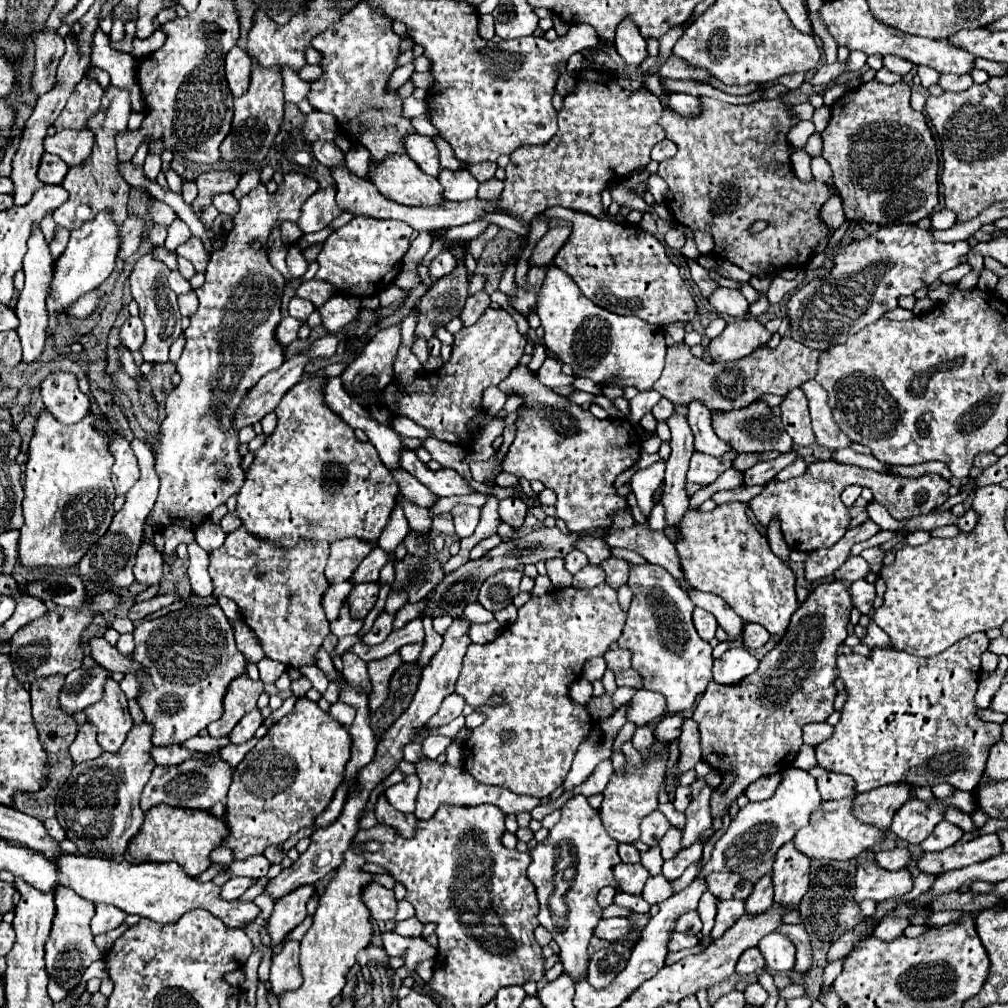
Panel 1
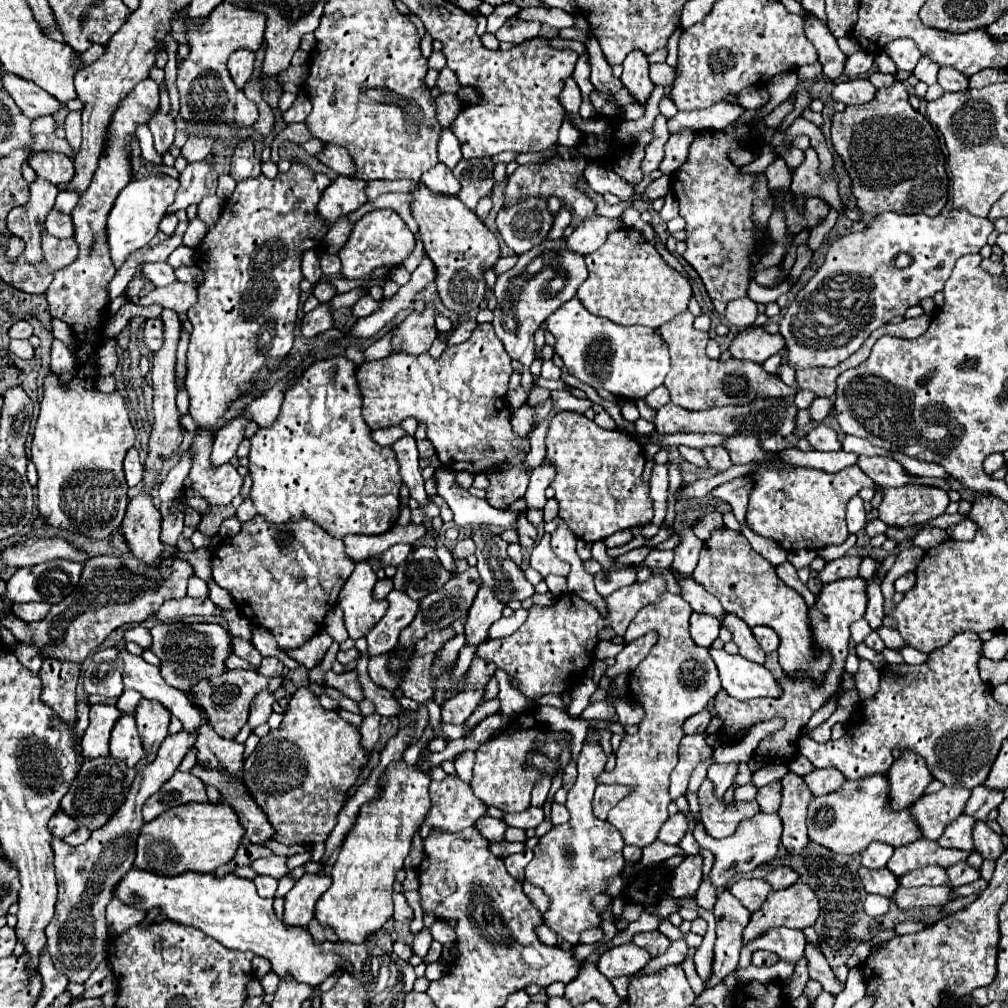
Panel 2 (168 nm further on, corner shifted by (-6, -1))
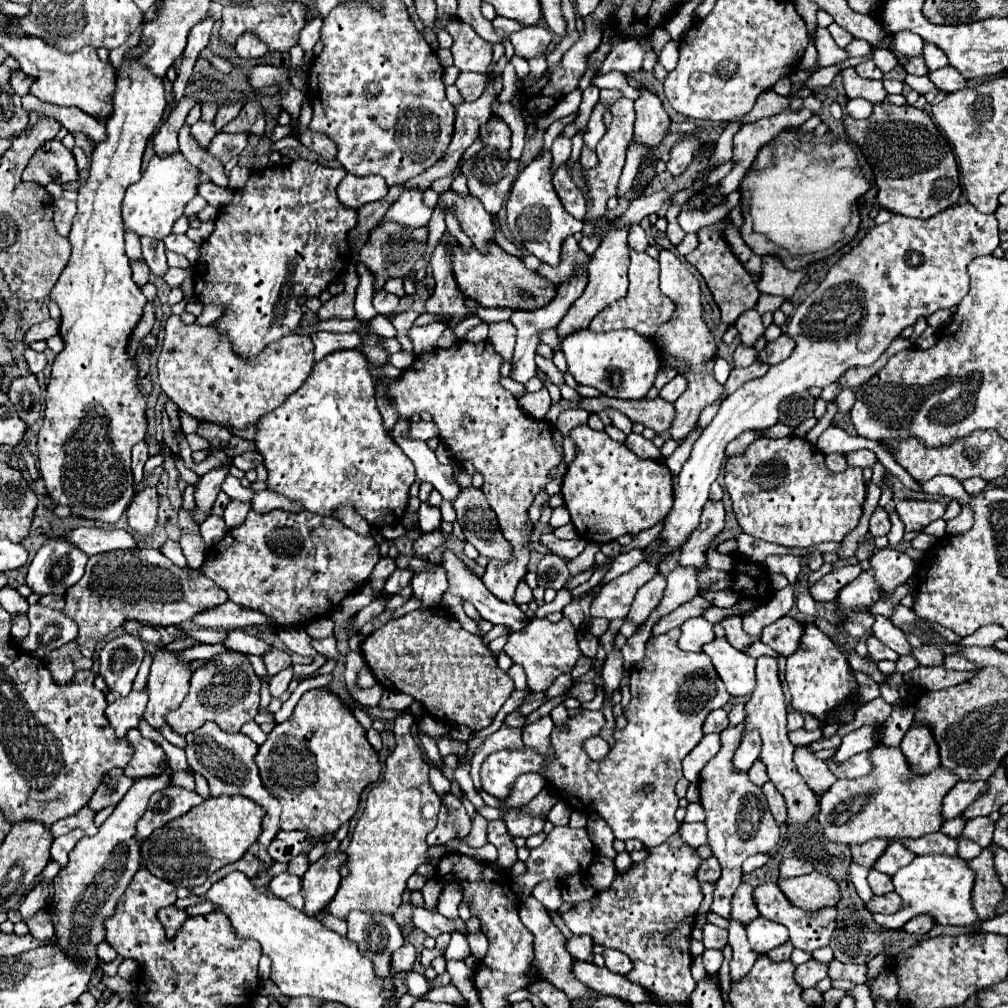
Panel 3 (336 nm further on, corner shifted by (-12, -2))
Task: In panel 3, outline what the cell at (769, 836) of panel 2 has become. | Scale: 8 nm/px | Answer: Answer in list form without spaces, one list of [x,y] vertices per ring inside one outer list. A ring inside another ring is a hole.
[[[688,804],[684,822],[702,822],[704,820],[704,808],[700,804]]]

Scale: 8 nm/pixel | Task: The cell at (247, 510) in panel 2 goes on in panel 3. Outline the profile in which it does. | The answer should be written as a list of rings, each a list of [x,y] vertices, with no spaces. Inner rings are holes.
[[[262,490],[262,492],[256,492],[254,498],[252,498],[252,504],[254,504],[254,510],[256,512],[272,512],[276,508],[280,510],[304,510],[304,506],[296,500],[288,500],[286,496],[278,494],[278,492],[272,492],[272,490]]]

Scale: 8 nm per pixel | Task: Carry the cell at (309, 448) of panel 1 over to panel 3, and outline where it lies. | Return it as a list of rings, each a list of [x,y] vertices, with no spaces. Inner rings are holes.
[[[352,348],[352,350],[336,350],[332,354],[328,354],[326,358],[322,358],[320,362],[316,362],[314,370],[310,372],[308,380],[302,384],[300,390],[296,390],[280,408],[276,408],[274,412],[270,412],[268,416],[264,416],[264,420],[260,420],[260,428],[256,428],[256,438],[254,438],[254,444],[256,444],[256,450],[264,456],[264,466],[268,468],[268,488],[274,490],[274,492],[280,492],[284,496],[288,496],[290,500],[298,500],[304,504],[306,510],[314,512],[314,514],[320,514],[320,516],[332,516],[332,510],[340,504],[340,502],[346,502],[350,500],[358,514],[362,518],[368,520],[368,524],[376,526],[376,528],[382,528],[382,526],[388,526],[388,524],[396,524],[402,520],[404,512],[406,512],[406,504],[408,504],[408,488],[410,484],[414,482],[416,478],[416,470],[414,470],[414,464],[408,460],[408,456],[400,450],[400,446],[396,446],[396,442],[390,438],[390,432],[386,428],[382,428],[380,424],[380,410],[376,408],[376,382],[370,374],[370,368],[368,368],[368,360],[364,358],[364,354],[358,350],[358,348]]]

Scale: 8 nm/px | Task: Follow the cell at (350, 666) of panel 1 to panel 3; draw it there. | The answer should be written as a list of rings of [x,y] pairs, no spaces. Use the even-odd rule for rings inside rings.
[[[402,714],[394,720],[392,732],[396,748],[386,758],[382,782],[370,790],[364,814],[352,832],[352,842],[346,850],[350,858],[350,876],[342,880],[336,896],[328,904],[328,912],[336,918],[346,918],[350,910],[378,910],[394,914],[402,904],[408,878],[418,866],[428,862],[426,836],[436,828],[436,816],[442,800],[430,786],[430,766],[414,742],[410,730],[412,724],[414,718],[410,714]]]

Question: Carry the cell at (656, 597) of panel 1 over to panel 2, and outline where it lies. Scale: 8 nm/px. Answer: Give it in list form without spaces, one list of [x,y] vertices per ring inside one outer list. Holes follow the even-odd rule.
[[[664,591],[658,601],[638,611],[623,636],[624,641],[629,643],[644,633],[658,633],[658,643],[628,679],[630,697],[646,709],[646,717],[638,725],[636,735],[626,735],[622,739],[614,771],[604,771],[598,777],[600,783],[620,783],[630,787],[630,793],[608,813],[608,823],[620,831],[626,845],[646,847],[656,841],[658,829],[668,819],[666,807],[672,801],[668,785],[670,773],[678,763],[678,745],[684,737],[682,723],[690,715],[706,709],[710,699],[714,699],[720,691],[718,669],[710,659],[708,649],[694,645],[690,639],[690,615],[690,605],[680,595]]]

